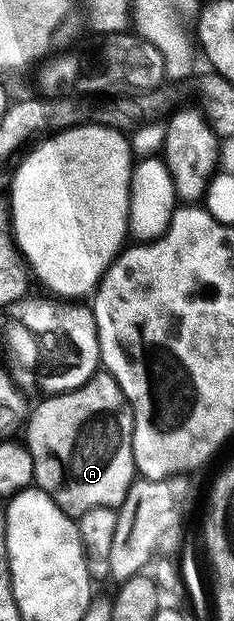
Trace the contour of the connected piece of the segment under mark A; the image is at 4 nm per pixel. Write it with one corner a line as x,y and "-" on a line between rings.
99,371
92,374
86,382
80,387
76,387
67,393
55,393
46,395
41,398
43,401
38,406
29,410
28,416
24,422
24,443
28,447
28,451
32,455
32,467
34,468
34,485
43,489
49,497
55,501
60,508
70,517
77,519
80,515
84,515
84,511
92,511
92,507
108,507
109,509
117,509
120,503
124,503
124,495
128,495
130,484
136,480
136,470
134,468
134,452
132,451
132,435
134,434
134,416
132,415
132,407
128,403
128,399
124,395
124,391
120,391
120,383
116,383
116,379
110,373

